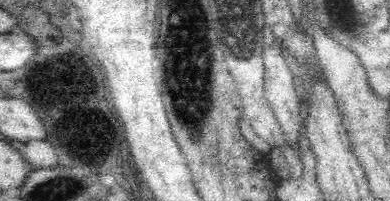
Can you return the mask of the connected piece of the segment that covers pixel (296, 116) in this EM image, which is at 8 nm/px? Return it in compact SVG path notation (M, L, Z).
M274 44L264 47L263 53L265 96L274 112L284 134L285 146L293 146L299 154L299 136L301 136L301 110L293 75L285 63L282 50Z

